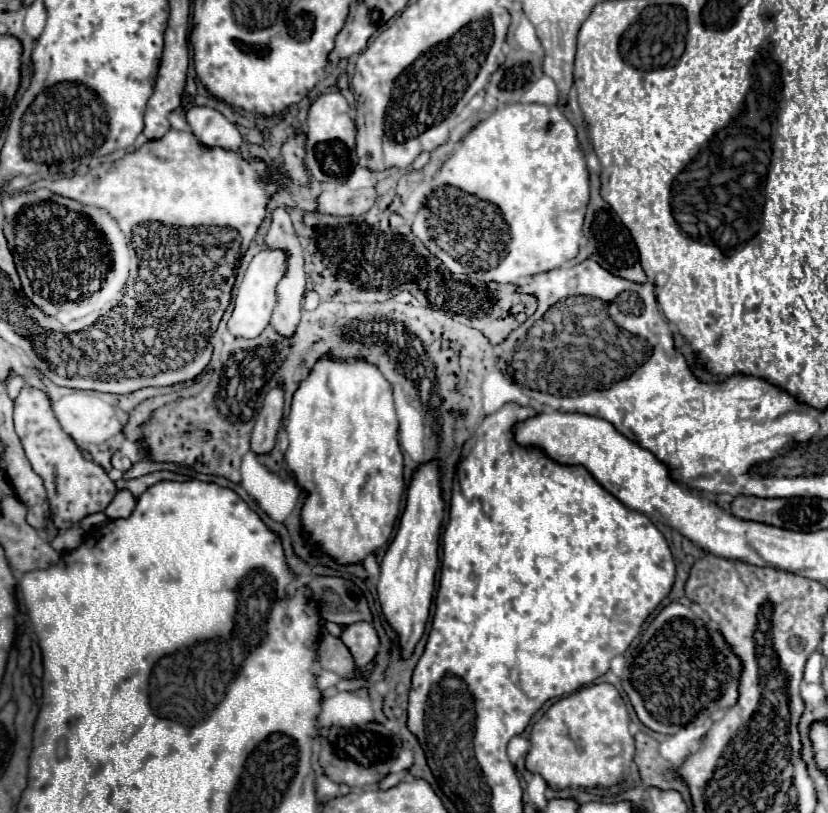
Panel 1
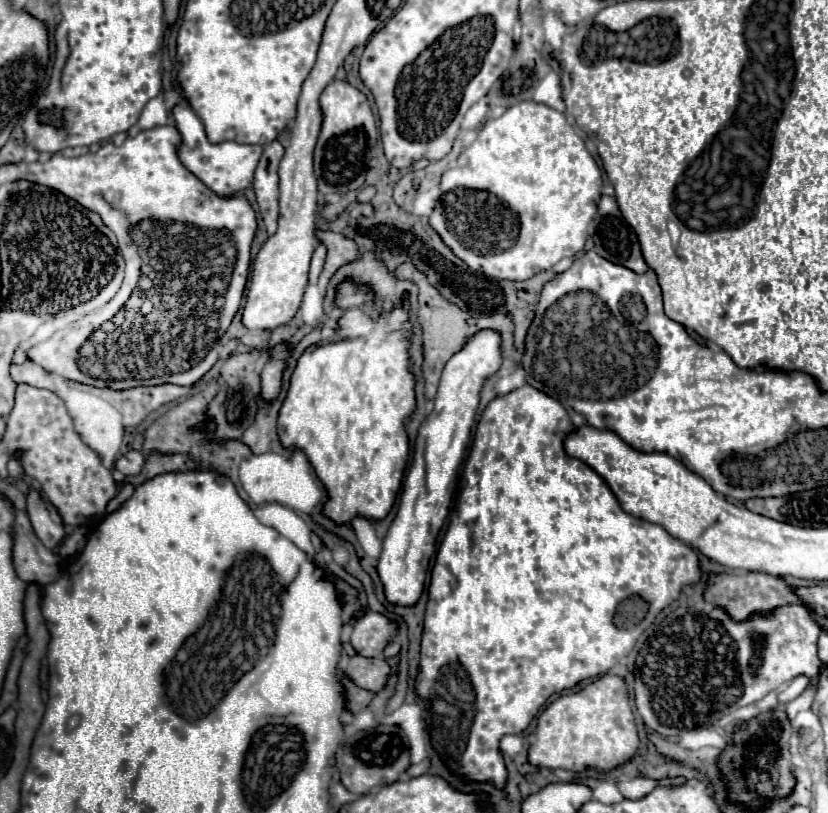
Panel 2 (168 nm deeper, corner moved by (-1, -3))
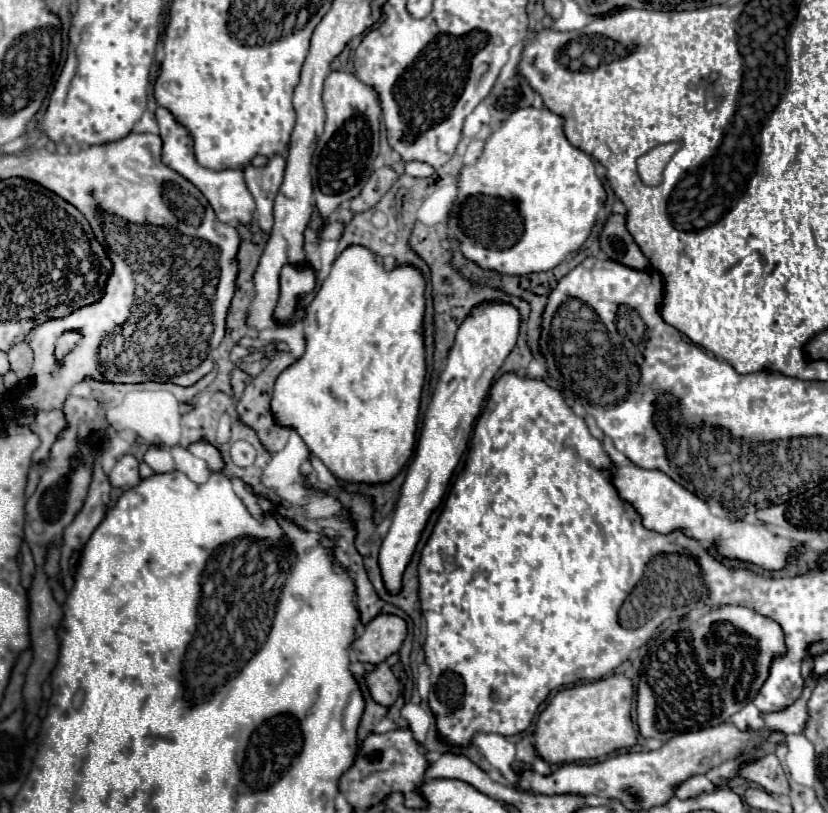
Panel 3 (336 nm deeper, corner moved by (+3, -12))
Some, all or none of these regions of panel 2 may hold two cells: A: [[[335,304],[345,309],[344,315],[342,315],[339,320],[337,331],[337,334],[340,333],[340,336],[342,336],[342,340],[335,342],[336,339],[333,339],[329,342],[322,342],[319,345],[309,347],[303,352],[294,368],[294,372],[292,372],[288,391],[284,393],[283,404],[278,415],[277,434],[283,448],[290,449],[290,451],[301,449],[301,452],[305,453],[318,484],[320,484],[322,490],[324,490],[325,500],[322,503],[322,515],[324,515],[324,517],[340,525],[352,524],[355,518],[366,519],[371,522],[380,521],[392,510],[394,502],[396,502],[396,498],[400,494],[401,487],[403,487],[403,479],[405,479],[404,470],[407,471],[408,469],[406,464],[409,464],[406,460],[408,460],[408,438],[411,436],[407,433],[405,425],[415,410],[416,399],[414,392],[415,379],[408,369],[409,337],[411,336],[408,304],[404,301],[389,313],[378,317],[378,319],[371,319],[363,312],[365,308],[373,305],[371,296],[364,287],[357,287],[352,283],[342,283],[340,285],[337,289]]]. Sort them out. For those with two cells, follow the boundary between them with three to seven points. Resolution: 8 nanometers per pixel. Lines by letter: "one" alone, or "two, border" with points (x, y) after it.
A: one

